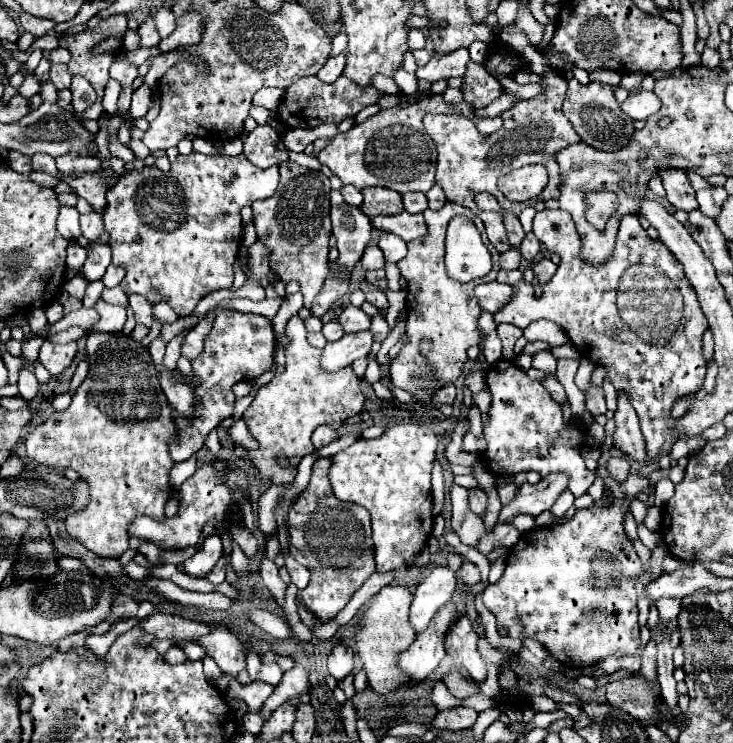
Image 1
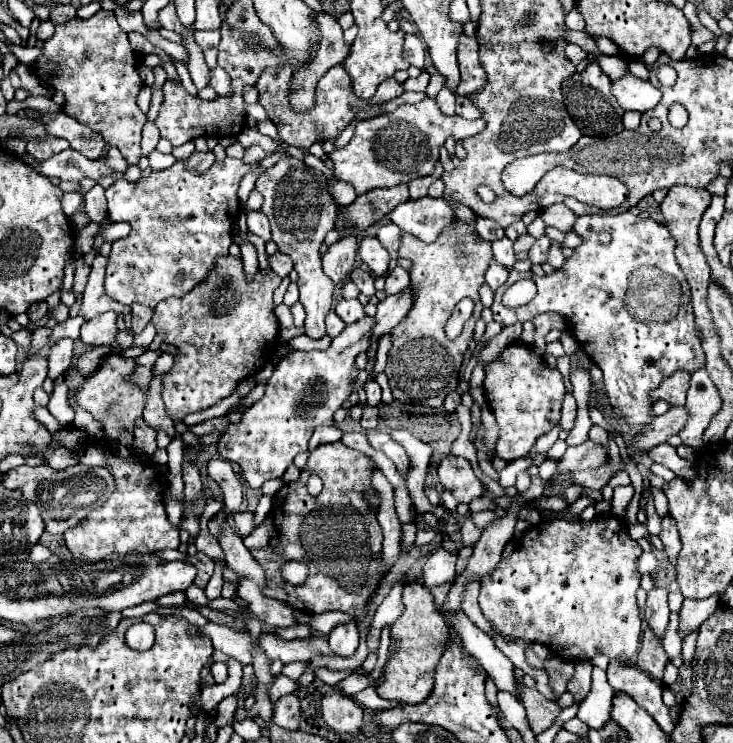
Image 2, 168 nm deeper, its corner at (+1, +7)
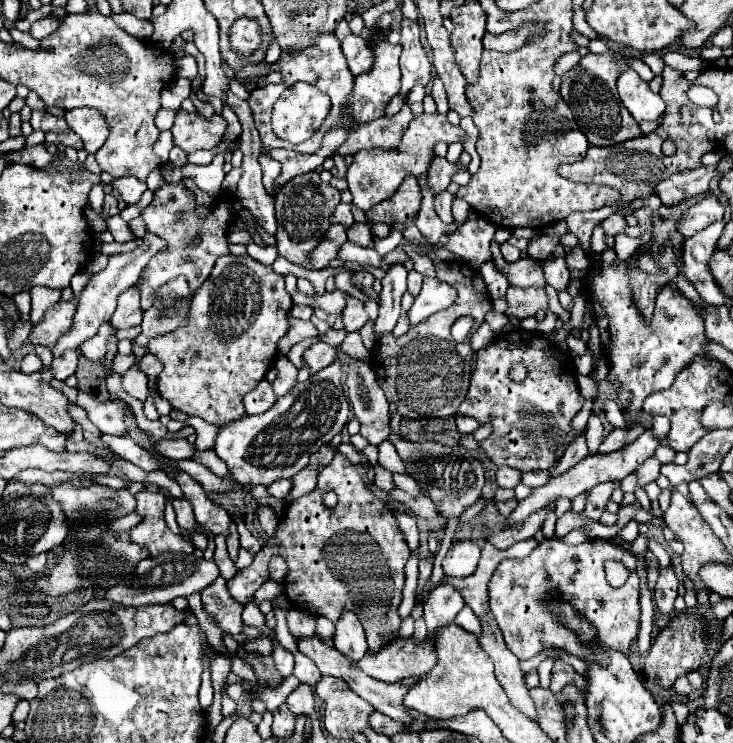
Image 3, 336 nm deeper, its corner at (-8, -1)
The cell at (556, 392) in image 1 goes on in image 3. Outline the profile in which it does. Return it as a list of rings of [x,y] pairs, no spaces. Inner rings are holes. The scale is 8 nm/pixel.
[[[579,436],[563,454],[561,462],[551,470],[551,476],[559,476],[563,472],[567,472],[567,468],[573,468],[581,458],[587,456],[587,444],[585,444],[585,436]]]

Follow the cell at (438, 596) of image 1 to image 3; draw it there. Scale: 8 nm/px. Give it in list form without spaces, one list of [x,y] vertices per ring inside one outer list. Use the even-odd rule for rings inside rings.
[[[459,540],[449,548],[443,560],[443,570],[451,578],[471,576],[477,568],[479,556],[481,556],[481,550],[473,540]]]

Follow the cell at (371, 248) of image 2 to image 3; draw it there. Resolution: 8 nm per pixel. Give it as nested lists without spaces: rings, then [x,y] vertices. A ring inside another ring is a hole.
[[[353,242],[343,244],[343,248],[339,248],[337,258],[343,262],[351,262],[351,264],[359,264],[359,266],[379,266],[379,256],[373,248],[361,248]]]

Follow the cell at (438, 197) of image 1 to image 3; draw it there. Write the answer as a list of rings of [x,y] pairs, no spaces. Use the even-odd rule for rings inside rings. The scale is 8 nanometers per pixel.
[[[447,190],[441,192],[439,196],[435,196],[435,212],[437,212],[439,218],[441,218],[443,222],[447,222],[447,224],[453,222],[453,216],[451,216],[451,200],[453,200],[453,196],[451,196]]]

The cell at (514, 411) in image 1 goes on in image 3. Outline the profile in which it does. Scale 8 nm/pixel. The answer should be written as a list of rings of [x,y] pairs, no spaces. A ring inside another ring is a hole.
[[[515,328],[499,334],[489,344],[492,345],[485,346],[477,352],[477,362],[471,376],[469,392],[463,404],[457,408],[457,416],[471,416],[479,424],[491,424],[491,434],[487,440],[481,442],[481,448],[485,450],[489,460],[495,462],[497,466],[511,466],[521,472],[549,470],[559,462],[565,448],[577,436],[577,432],[571,426],[571,420],[581,410],[583,396],[579,394],[579,386],[575,382],[573,358],[569,352],[563,352],[555,344],[551,346],[551,342],[537,330],[527,332],[523,328]],[[517,362],[521,362],[527,368],[527,378],[523,382],[513,382],[509,376],[513,364]]]

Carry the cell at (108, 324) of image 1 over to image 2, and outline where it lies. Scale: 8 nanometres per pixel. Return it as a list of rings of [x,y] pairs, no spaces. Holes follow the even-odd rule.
[[[104,312],[98,314],[96,318],[88,320],[82,324],[82,336],[80,340],[88,346],[104,346],[104,344],[112,344],[116,340],[118,328],[116,328],[116,320],[118,316],[114,312]]]

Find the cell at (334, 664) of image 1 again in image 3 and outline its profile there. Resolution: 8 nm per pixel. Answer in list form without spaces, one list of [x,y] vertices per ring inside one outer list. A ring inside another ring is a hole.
[[[343,612],[335,624],[333,646],[349,660],[361,660],[367,654],[367,640],[359,618],[353,612]]]

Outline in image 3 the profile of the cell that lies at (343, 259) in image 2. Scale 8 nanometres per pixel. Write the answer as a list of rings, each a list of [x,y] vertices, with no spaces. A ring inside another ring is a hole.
[[[354,223],[348,228],[347,237],[350,242],[353,242],[361,247],[368,247],[373,235],[366,224]]]

